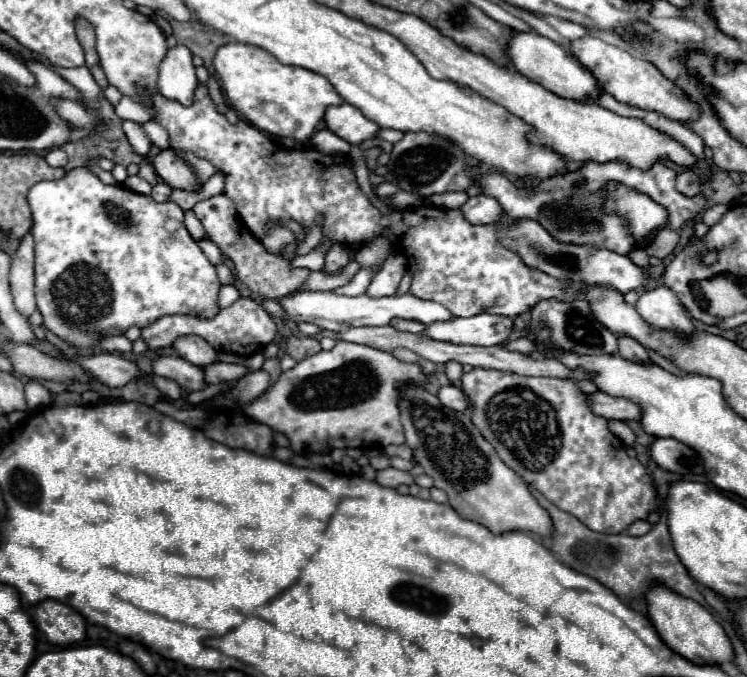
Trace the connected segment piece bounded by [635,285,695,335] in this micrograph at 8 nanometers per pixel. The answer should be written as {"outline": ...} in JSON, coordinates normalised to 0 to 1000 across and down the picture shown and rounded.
{"outline":[[[888,421],[861,430],[855,436],[855,445],[850,453],[853,453],[853,462],[866,477],[871,477],[882,486],[898,486],[898,489],[906,489],[914,495],[930,492],[930,483],[922,474],[922,468],[917,465],[917,456],[909,448],[906,436]]]}

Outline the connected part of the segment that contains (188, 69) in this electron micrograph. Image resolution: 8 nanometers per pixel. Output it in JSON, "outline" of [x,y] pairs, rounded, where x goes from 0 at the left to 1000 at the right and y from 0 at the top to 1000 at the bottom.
{"outline":[[[234,66],[224,72],[218,90],[213,93],[213,137],[224,146],[256,155],[264,123],[266,120],[261,111],[261,99],[256,93],[256,75],[248,66]]]}

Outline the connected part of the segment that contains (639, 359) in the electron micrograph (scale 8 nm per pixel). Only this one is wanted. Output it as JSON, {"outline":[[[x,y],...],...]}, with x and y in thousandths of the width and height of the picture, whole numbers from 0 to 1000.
{"outline":[[[829,498],[829,524],[834,530],[847,530],[847,536],[871,536],[866,516],[845,498]]]}

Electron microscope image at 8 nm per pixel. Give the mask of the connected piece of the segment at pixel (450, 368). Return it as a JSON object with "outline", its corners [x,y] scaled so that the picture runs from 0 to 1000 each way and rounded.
{"outline":[[[612,533],[596,536],[596,554],[601,557],[601,563],[604,563],[606,569],[614,569],[614,560],[617,560],[617,554],[620,554],[620,539],[612,536]]]}

